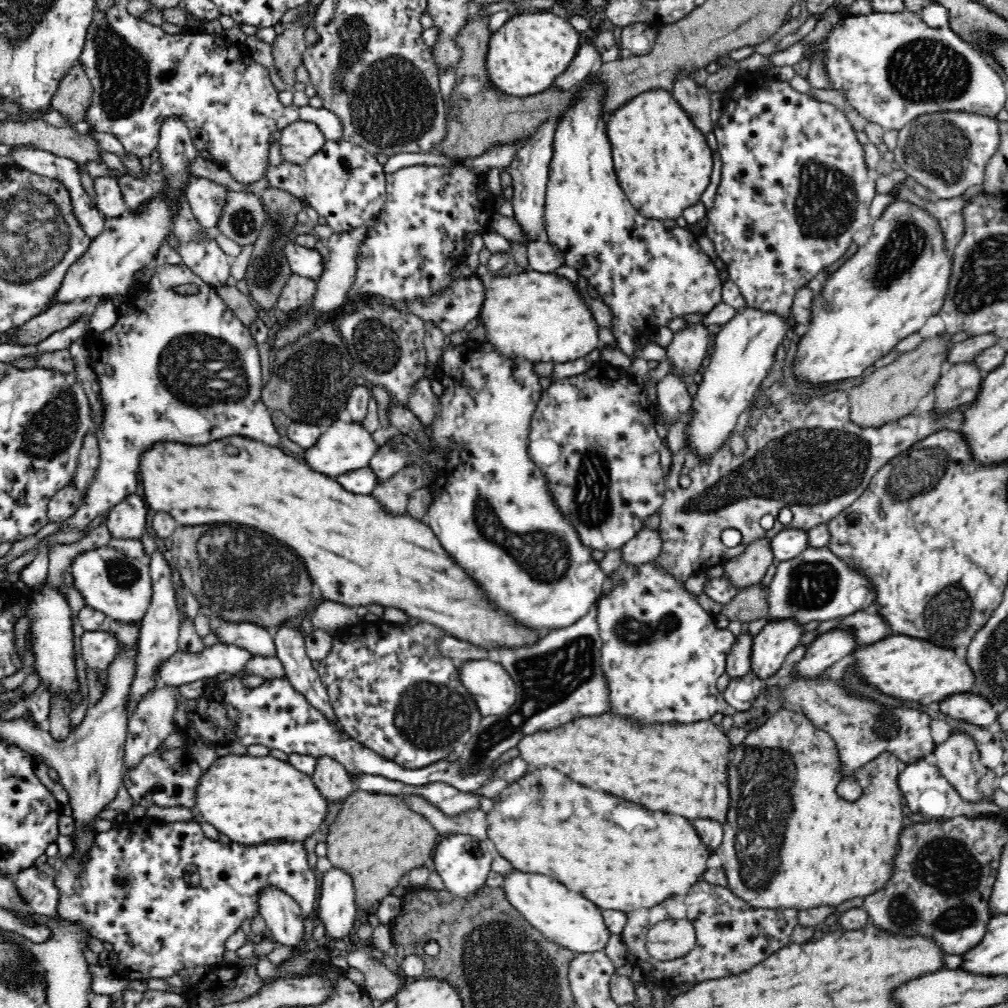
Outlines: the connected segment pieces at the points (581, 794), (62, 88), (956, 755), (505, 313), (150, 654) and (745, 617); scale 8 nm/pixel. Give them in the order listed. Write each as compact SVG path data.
M530 767L529 770L524 778L520 776L492 799L493 806L486 813L488 838L514 869L548 874L568 890L582 892L582 896L592 900L598 908L626 913L638 908L652 908L674 894L688 892L688 888L706 872L710 850L700 842L690 820L666 812L650 812L606 792L584 788L554 768L536 770L536 767Z
M74 65L60 81L52 96L50 109L58 110L72 124L81 125L90 106L92 94L93 86L86 71L81 65Z
M964 731L954 732L942 744L936 743L934 748L937 767L944 778L960 793L960 796L970 803L980 803L981 798L986 795L993 796L996 788L996 775L993 769L982 764L980 754L974 739Z
M479 265L476 271L485 285L484 304L480 310L481 322L487 332L486 341L493 345L503 356L518 357L536 364L538 362L572 362L599 349L600 340L596 323L590 307L586 307L582 293L576 283L555 273L542 273L536 270L515 272L509 276L498 276L499 272L488 270Z
M158 547L147 559L150 576L152 579L152 598L147 611L141 620L140 638L138 638L138 654L136 654L136 674L134 674L134 683L130 688L130 697L128 704L129 716L134 714L136 704L152 690L159 687L159 682L155 678L157 668L170 658L178 648L179 630L181 627L180 613L177 607L176 591L174 591L174 582L172 581L172 570L164 555Z
M752 585L739 589L738 594L724 604L722 613L729 622L752 622L758 619L768 619L768 589L764 585Z

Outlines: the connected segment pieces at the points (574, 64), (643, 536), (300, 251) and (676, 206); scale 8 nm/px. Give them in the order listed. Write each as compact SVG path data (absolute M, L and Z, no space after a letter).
M593 44L580 45L576 56L572 62L566 67L566 70L556 77L553 88L559 90L570 90L575 88L590 76L590 70L594 66L594 62L600 58L596 47Z
M642 527L636 535L628 539L622 548L622 562L630 565L654 562L662 552L662 539L656 529Z
M304 235L296 236L297 243L286 244L283 250L284 255L293 274L318 281L325 270L322 263L324 259L316 249L302 246L302 236Z
M664 89L641 92L622 110L606 122L620 186L640 215L662 222L677 219L682 210L700 200L710 184L712 151L706 136L692 124L674 95Z

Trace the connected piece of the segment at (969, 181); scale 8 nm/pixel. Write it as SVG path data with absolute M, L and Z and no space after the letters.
M940 111L917 116L903 126L897 136L897 145L893 150L895 161L909 176L929 189L938 199L961 196L975 184L983 184L987 162L994 156L1000 144L999 124L996 118L962 111Z

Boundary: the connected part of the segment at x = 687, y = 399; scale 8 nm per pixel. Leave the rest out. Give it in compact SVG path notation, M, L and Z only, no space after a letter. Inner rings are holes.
M669 372L656 385L657 403L655 406L667 422L672 425L692 406L692 396L682 378Z

